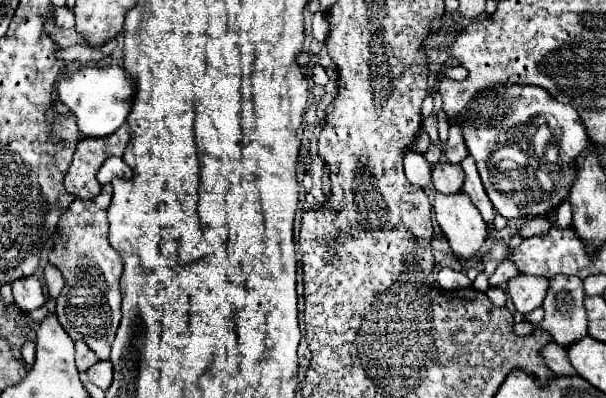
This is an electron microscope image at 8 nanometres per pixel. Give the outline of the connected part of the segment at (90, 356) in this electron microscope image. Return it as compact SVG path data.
M75 342L75 350L77 350L75 362L77 362L77 370L79 370L79 372L85 372L87 368L91 368L91 366L97 362L95 352L93 352L89 346L85 346L83 342Z

